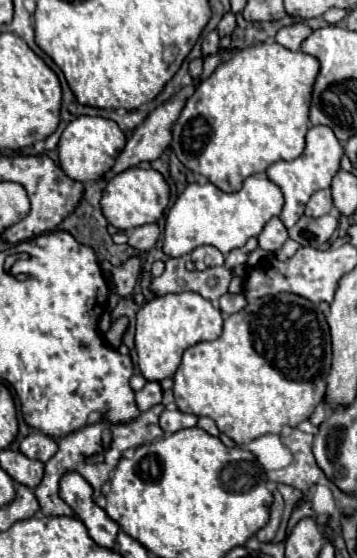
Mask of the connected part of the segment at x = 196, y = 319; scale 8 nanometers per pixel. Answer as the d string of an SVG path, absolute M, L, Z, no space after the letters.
M179 292L179 294L165 294L161 298L153 298L145 302L137 312L137 326L135 326L135 350L137 350L137 364L141 374L147 380L163 380L173 378L183 352L205 340L217 340L221 336L223 316L221 310L199 296L197 292Z

